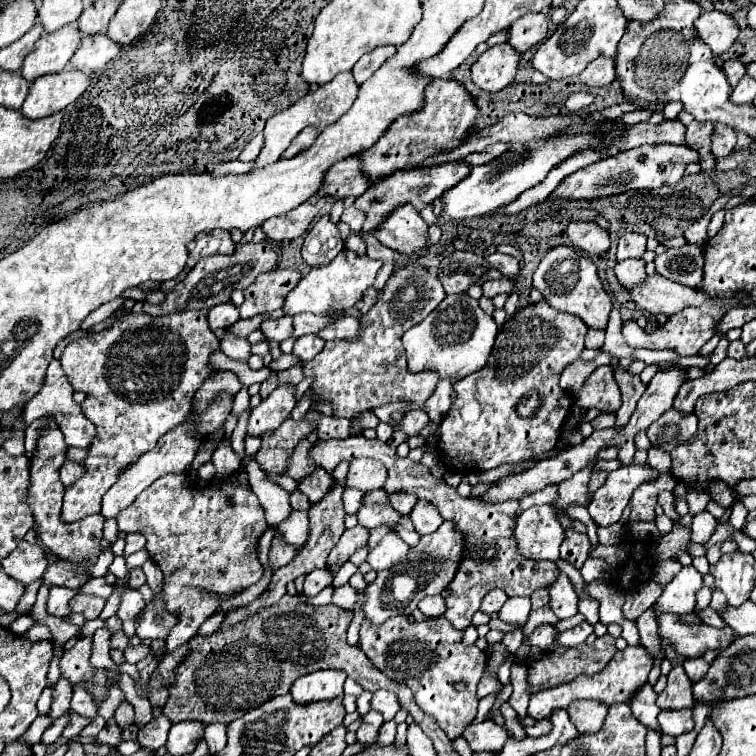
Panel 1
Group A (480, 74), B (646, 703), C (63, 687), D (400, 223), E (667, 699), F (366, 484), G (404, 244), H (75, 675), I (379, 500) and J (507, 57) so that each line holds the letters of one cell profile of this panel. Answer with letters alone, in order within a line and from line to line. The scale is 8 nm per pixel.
A J
B
C
D G
E
F
H
I

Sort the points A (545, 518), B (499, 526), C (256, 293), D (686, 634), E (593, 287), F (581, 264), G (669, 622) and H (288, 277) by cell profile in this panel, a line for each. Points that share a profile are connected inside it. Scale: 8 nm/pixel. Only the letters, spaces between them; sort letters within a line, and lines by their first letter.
A
B
C H
D G
E F

